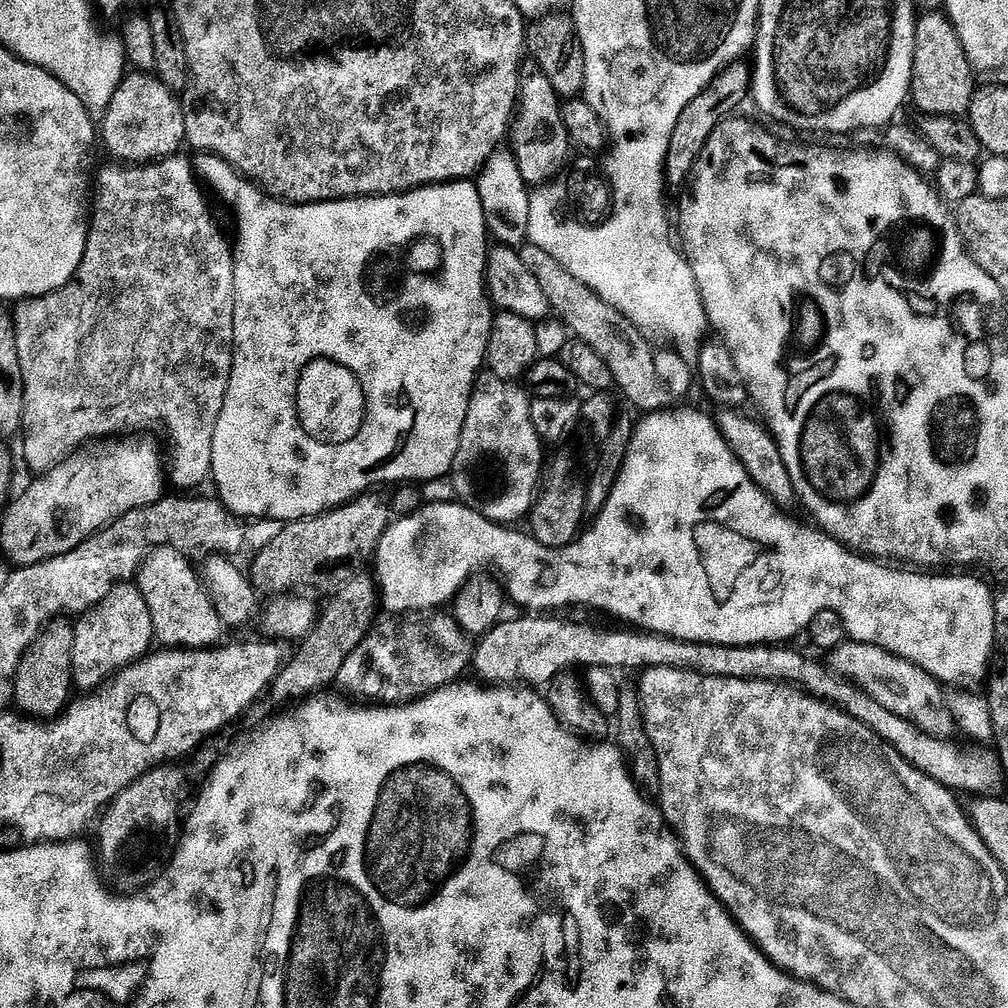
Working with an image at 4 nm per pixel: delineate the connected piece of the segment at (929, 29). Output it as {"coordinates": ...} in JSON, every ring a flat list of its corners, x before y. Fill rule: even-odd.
{"coordinates":[[943,11,928,12,925,16,923,13,917,19,914,34,911,103,916,103,921,108,921,113,930,116,963,117,978,87,975,78,977,79,972,64,952,21]]}

